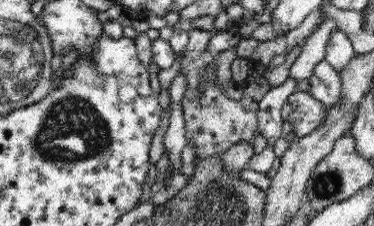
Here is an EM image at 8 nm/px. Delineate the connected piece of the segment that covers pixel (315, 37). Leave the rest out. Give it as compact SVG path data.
M325 19L309 36L304 44L303 51L299 54L293 66L289 78L296 81L309 79L314 69L326 58L327 42L331 34L338 30L339 26L334 19Z

